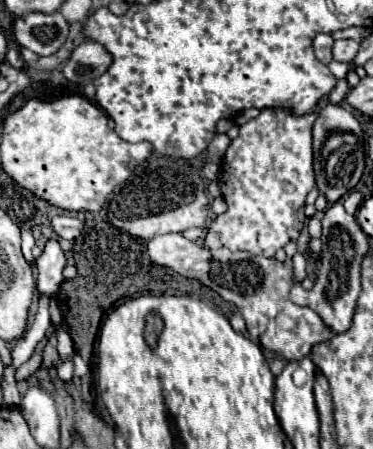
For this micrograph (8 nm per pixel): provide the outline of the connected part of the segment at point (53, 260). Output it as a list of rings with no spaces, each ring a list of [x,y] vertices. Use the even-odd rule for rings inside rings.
[[[48,239],[42,255],[36,259],[38,293],[46,293],[46,295],[56,293],[56,289],[64,281],[64,277],[62,277],[64,265],[66,265],[66,259],[64,259],[64,251],[62,251],[60,243],[56,239]]]

